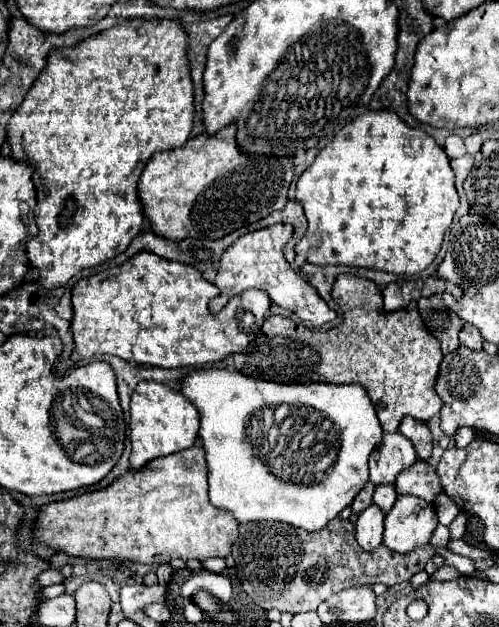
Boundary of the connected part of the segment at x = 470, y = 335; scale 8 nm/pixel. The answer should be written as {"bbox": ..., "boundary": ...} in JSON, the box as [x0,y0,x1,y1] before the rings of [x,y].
{"bbox":[459,324,483,350],"boundary":[[[465,324],[463,330],[459,332],[459,342],[461,342],[461,346],[467,346],[467,348],[471,348],[471,350],[481,350],[483,338],[479,336],[479,330],[477,330],[475,326]]]}

